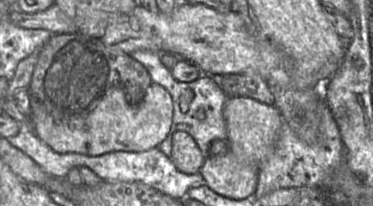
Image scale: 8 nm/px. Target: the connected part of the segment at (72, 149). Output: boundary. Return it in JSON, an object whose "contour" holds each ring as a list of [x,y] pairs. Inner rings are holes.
{"contour":[[[151,83],[143,99],[137,104],[130,104],[125,99],[121,85],[107,90],[97,104],[86,114],[76,116],[67,121],[54,119],[44,105],[30,97],[30,119],[35,135],[57,153],[81,153],[98,156],[112,151],[140,152],[157,147],[167,136],[173,118],[173,100],[169,92],[157,83]]]}

